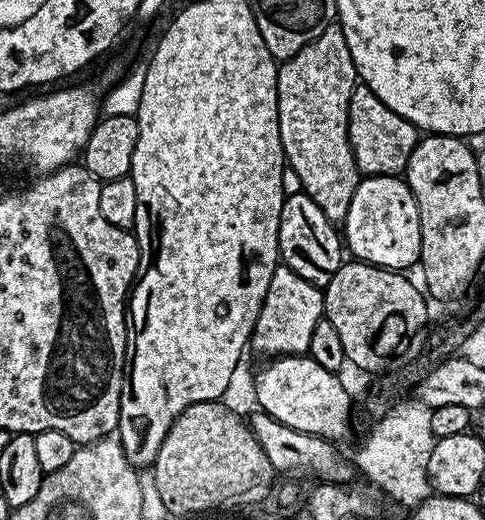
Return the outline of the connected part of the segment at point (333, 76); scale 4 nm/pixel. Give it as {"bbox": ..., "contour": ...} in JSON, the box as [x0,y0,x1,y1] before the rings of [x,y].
{"bbox":[276,24,362,223],"contour":[[[339,24],[328,26],[318,39],[306,43],[298,55],[276,70],[278,131],[287,168],[300,180],[299,188],[334,223],[342,223],[350,211],[350,199],[362,174],[348,138],[350,95],[358,84],[354,59],[346,47],[346,35]]]}

